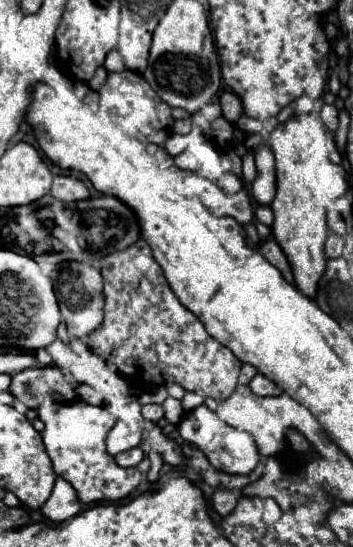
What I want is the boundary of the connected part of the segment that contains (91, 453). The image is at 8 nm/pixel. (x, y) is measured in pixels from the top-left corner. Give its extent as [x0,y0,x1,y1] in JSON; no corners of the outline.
[38,403,142,503]

